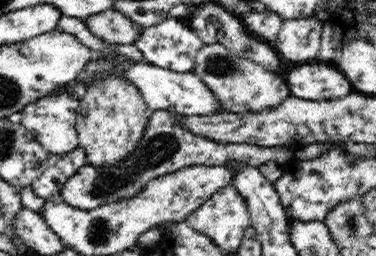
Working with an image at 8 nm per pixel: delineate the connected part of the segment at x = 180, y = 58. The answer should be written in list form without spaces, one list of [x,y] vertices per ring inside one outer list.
[[[169,17],[160,24],[144,28],[132,45],[140,49],[148,64],[188,72],[193,70],[195,54],[204,43],[187,21]]]

